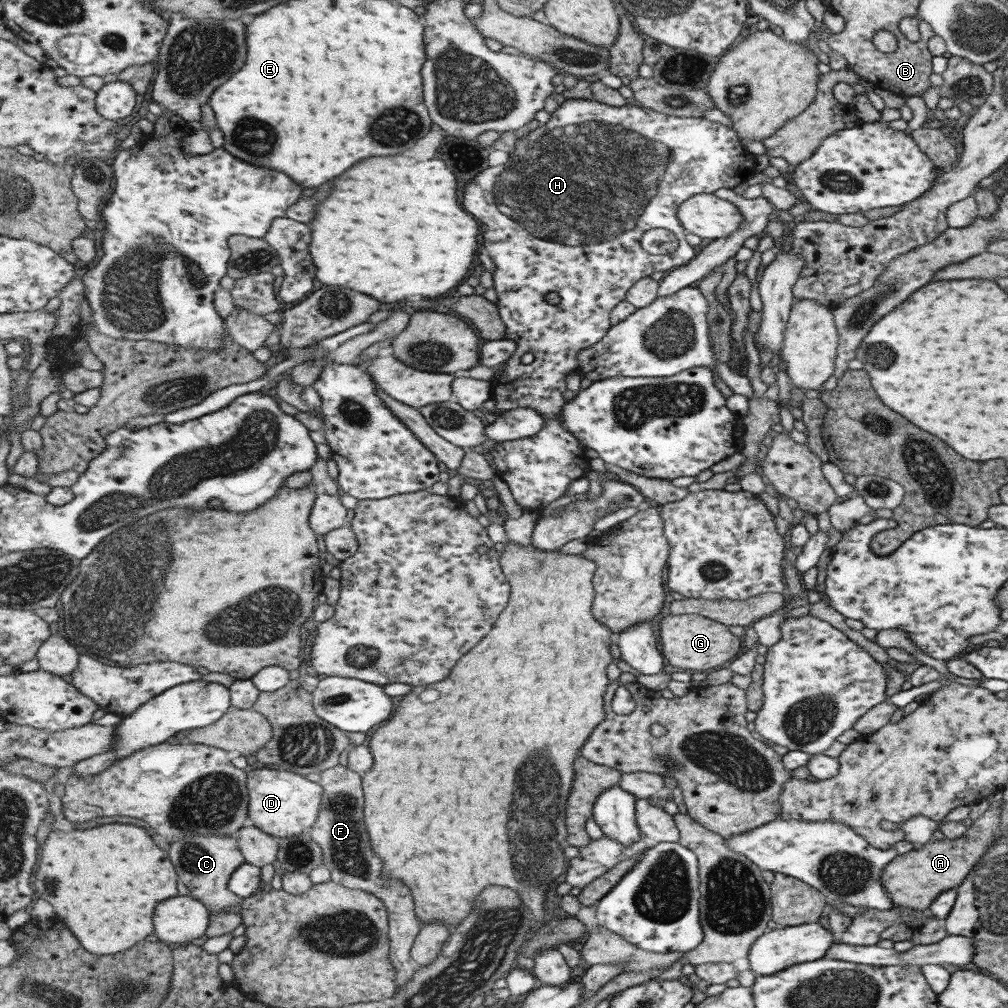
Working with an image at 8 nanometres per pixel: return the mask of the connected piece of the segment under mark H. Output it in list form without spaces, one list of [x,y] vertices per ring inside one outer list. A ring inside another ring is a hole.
[[[571,98],[563,101],[550,114],[550,119],[545,124],[541,124],[525,137],[521,137],[516,142],[515,148],[509,153],[506,163],[487,168],[487,170],[480,172],[477,178],[473,178],[467,184],[463,206],[467,208],[467,212],[475,214],[475,218],[481,220],[481,224],[485,226],[485,236],[483,236],[485,238],[485,246],[487,246],[487,252],[489,252],[496,266],[493,274],[494,289],[498,297],[497,305],[500,315],[506,324],[504,338],[517,343],[515,354],[507,362],[503,363],[501,374],[492,380],[493,399],[496,403],[493,413],[499,418],[499,414],[507,413],[507,411],[513,409],[531,408],[543,414],[545,421],[547,421],[547,426],[542,428],[541,432],[538,432],[535,437],[523,438],[514,442],[497,443],[490,450],[492,460],[496,464],[497,475],[509,485],[508,488],[514,494],[514,498],[525,509],[542,510],[547,504],[551,504],[553,500],[559,500],[567,492],[567,488],[569,488],[569,484],[573,480],[579,480],[585,472],[589,472],[590,470],[588,464],[590,453],[579,446],[580,442],[577,442],[578,439],[559,420],[563,407],[568,403],[565,396],[563,396],[565,390],[567,390],[567,376],[573,373],[581,374],[579,372],[580,352],[586,350],[586,348],[596,346],[596,343],[603,339],[607,328],[609,328],[609,310],[625,300],[629,288],[634,283],[637,283],[643,277],[649,277],[651,272],[663,272],[663,270],[670,270],[682,264],[687,264],[694,257],[695,254],[693,253],[692,246],[685,242],[686,232],[677,220],[677,208],[679,208],[679,204],[696,194],[711,194],[718,188],[732,189],[739,182],[745,181],[748,176],[756,172],[754,164],[754,155],[745,151],[744,147],[740,144],[736,132],[731,130],[729,126],[722,125],[721,123],[711,122],[710,120],[705,120],[703,117],[683,118],[669,116],[642,106],[625,104],[616,107],[615,105],[603,104],[594,98],[592,100]],[[649,228],[665,228],[665,230],[671,231],[677,238],[677,249],[673,249],[673,253],[669,253],[668,255],[650,255],[641,249],[639,245],[640,236],[645,230],[649,230]],[[551,292],[556,292],[560,297],[560,301],[557,304],[551,304],[547,300],[547,296]],[[527,352],[531,352],[535,357],[532,363],[523,364],[521,362],[521,356],[527,354]],[[531,468],[535,468],[535,472],[559,472],[559,474],[507,474],[507,470],[531,470]]]

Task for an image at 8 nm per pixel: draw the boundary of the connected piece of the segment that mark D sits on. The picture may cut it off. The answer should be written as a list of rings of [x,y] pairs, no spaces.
[[[268,767],[248,773],[249,819],[253,825],[279,838],[297,836],[311,830],[322,810],[323,785],[307,780],[305,775]]]

